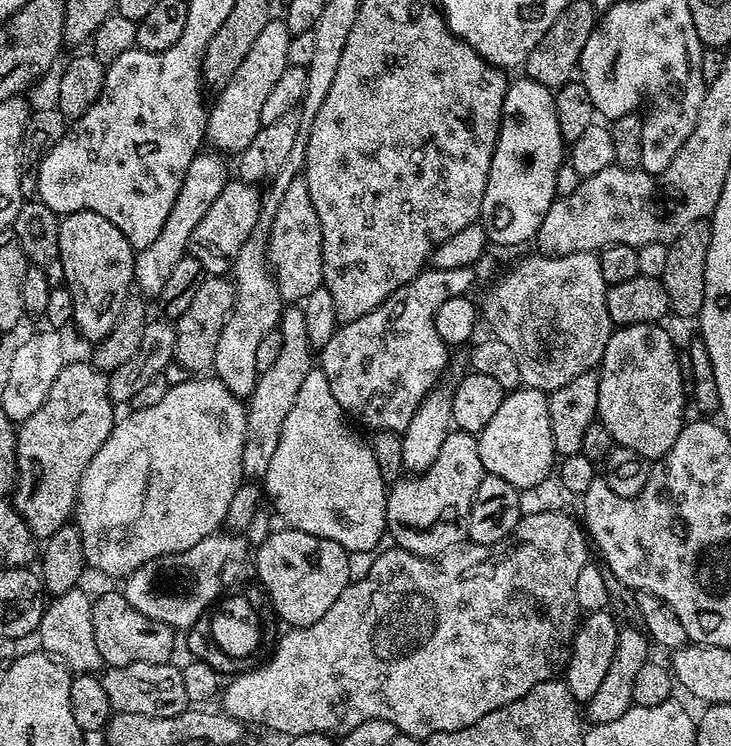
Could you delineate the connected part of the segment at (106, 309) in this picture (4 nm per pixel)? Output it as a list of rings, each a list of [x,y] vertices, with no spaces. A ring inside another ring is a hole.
[[[76,211],[72,213],[67,213],[60,222],[59,228],[59,257],[58,259],[62,262],[63,274],[65,278],[65,285],[71,292],[71,297],[74,301],[74,314],[72,315],[73,325],[77,327],[81,334],[92,344],[99,343],[104,340],[106,334],[113,329],[114,322],[117,321],[117,316],[121,312],[121,307],[127,300],[129,294],[131,293],[134,278],[133,278],[133,262],[135,260],[136,250],[132,248],[129,244],[129,240],[120,230],[118,226],[114,226],[108,218],[103,218],[102,214],[95,214],[93,211]]]

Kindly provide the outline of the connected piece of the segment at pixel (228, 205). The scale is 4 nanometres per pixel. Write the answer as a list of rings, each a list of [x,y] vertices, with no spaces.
[[[239,178],[229,179],[222,194],[214,198],[210,210],[206,210],[206,218],[202,218],[198,226],[194,226],[194,234],[190,234],[188,243],[188,252],[194,258],[198,258],[198,262],[202,262],[205,273],[223,276],[233,271],[236,255],[242,250],[246,238],[250,238],[254,226],[260,221],[261,199],[257,185],[247,184],[245,180]]]

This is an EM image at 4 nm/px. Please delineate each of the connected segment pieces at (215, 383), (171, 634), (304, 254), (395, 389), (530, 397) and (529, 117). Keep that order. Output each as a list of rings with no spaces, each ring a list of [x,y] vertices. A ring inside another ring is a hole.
[[[184,378],[181,384],[173,383],[169,387],[166,398],[154,406],[146,406],[146,410],[129,411],[129,416],[124,416],[112,425],[112,433],[102,442],[102,450],[90,458],[86,470],[80,479],[76,490],[76,507],[74,509],[74,523],[80,532],[84,558],[89,569],[97,568],[104,576],[117,576],[123,578],[130,575],[138,566],[150,562],[154,558],[162,558],[170,554],[178,554],[182,550],[190,550],[202,542],[202,538],[213,535],[223,525],[226,510],[230,510],[230,498],[234,498],[234,490],[238,490],[245,479],[242,470],[242,446],[246,438],[246,404],[241,397],[236,396],[221,380],[215,378]]]
[[[123,591],[104,592],[92,602],[94,618],[94,642],[98,642],[98,654],[108,668],[130,666],[134,662],[167,664],[173,659],[172,651],[178,648],[177,633],[166,622],[146,618],[126,602]]]
[[[303,178],[286,186],[286,194],[282,194],[282,202],[278,205],[278,214],[272,216],[266,251],[268,267],[276,280],[281,301],[302,302],[322,287],[322,226],[318,222],[318,214],[314,214],[310,190]]]
[[[429,267],[406,282],[406,286],[394,290],[394,294],[390,294],[390,298],[386,298],[386,302],[382,302],[370,314],[362,314],[362,318],[349,324],[340,324],[330,342],[319,349],[318,367],[326,374],[326,382],[330,382],[330,394],[334,394],[338,406],[353,421],[361,420],[371,430],[401,434],[406,426],[410,426],[414,410],[418,410],[428,391],[440,383],[445,375],[444,367],[448,364],[450,348],[442,342],[442,338],[438,338],[438,330],[434,330],[434,314],[438,314],[438,306],[442,306],[446,298],[473,291],[474,273],[472,268],[438,270]]]
[[[527,386],[513,388],[505,395],[494,418],[478,433],[478,458],[482,458],[487,475],[506,478],[517,490],[534,486],[534,482],[553,475],[558,457],[550,434],[548,398],[549,393]]]
[[[513,79],[509,83],[506,98],[502,102],[500,129],[490,158],[490,172],[486,178],[486,194],[482,194],[479,223],[483,224],[493,245],[524,244],[535,237],[537,230],[542,226],[542,218],[546,218],[546,210],[550,210],[553,200],[557,199],[554,181],[558,179],[558,166],[566,160],[566,145],[562,138],[562,130],[558,130],[553,89],[542,86],[542,82],[519,79]]]

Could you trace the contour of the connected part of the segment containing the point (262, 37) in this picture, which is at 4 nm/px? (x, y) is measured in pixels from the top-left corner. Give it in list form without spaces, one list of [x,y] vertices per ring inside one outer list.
[[[268,19],[254,46],[250,46],[250,54],[246,54],[246,58],[242,58],[242,66],[234,70],[234,78],[230,78],[230,82],[226,82],[226,86],[215,97],[216,105],[208,108],[206,140],[213,149],[224,154],[239,154],[246,146],[250,146],[250,142],[254,142],[254,134],[258,134],[262,126],[262,105],[270,95],[274,82],[278,82],[282,75],[282,70],[288,68],[288,51],[292,38],[283,19]]]

